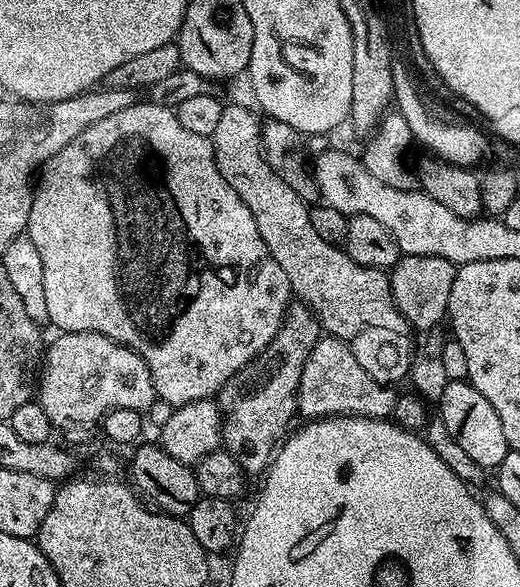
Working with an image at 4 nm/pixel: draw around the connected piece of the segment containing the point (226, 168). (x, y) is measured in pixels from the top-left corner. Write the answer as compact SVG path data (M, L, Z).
M230 104L223 107L218 128L210 137L212 154L226 184L230 184L234 192L242 196L242 204L250 208L250 216L254 216L254 224L258 224L258 232L262 232L270 256L278 260L282 272L286 272L286 280L290 280L293 295L316 315L321 331L334 338L348 330L348 306L352 306L352 318L360 318L360 322L380 322L379 327L392 326L392 330L400 330L400 326L408 322L392 299L389 275L373 266L358 264L347 250L331 246L318 236L314 224L310 224L309 203L303 202L298 192L294 192L265 160L260 148L257 111L252 110Z

